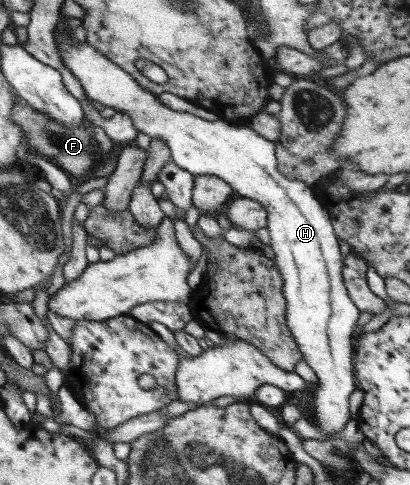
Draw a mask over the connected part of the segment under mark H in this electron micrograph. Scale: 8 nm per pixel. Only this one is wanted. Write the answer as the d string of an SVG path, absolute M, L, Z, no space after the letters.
M61 18L56 30L55 30L55 42L57 43L57 49L59 50L60 57L62 58L65 68L68 69L77 79L78 82L81 82L82 88L84 89L85 94L90 102L99 102L104 106L109 106L116 110L116 112L125 112L132 119L132 124L134 128L147 134L151 139L159 138L160 140L165 140L168 145L168 148L171 152L171 160L174 161L174 164L177 164L180 168L187 170L190 174L193 175L212 175L218 176L220 179L224 179L235 192L238 192L240 197L248 198L250 200L256 200L256 202L262 206L262 208L267 210L267 225L265 226L269 230L270 234L270 244L272 250L275 254L275 265L278 267L278 270L281 272L283 284L283 293L286 299L286 326L289 328L289 331L292 333L296 344L298 345L298 350L302 353L303 359L306 361L306 364L314 370L316 376L318 377L318 388L314 392L314 420L318 424L318 428L322 434L325 434L330 439L335 438L335 436L346 427L346 423L350 421L350 406L348 406L350 401L350 395L357 388L354 385L354 360L352 359L352 343L355 341L355 337L358 328L357 322L361 315L361 310L355 305L355 302L350 298L348 294L345 282L343 281L343 259L342 259L342 250L340 250L340 244L338 243L338 237L333 229L333 224L330 222L329 214L327 210L320 205L317 196L314 194L313 189L308 186L305 182L289 179L285 177L277 167L277 158L275 155L276 143L275 141L266 140L263 136L260 136L257 132L254 132L250 127L244 126L242 123L234 123L230 121L224 121L223 119L218 119L217 121L209 121L208 119L200 118L199 116L187 113L172 110L167 106L164 106L159 100L157 95L152 94L150 91L147 91L145 88L142 88L138 81L130 75L128 72L122 71L122 68L112 64L108 61L102 54L98 54L99 50L96 50L94 47L91 47L86 41L78 44L77 46L72 44L71 34L68 31L62 29L62 21L64 18Z

